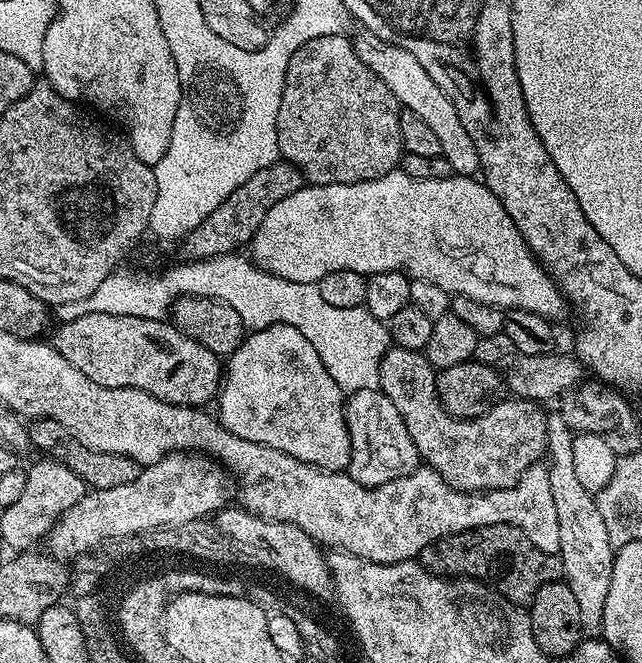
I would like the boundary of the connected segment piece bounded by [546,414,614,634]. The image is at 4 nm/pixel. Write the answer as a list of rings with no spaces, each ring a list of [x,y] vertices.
[[[559,414],[548,416],[546,446],[550,494],[554,498],[554,514],[558,514],[558,555],[564,567],[563,583],[570,586],[570,591],[578,602],[578,614],[582,614],[585,633],[596,634],[600,632],[602,610],[606,606],[606,594],[610,588],[614,545],[610,542],[610,533],[606,531],[606,522],[602,522],[602,514],[598,514],[596,496],[581,486],[575,474],[574,433]]]

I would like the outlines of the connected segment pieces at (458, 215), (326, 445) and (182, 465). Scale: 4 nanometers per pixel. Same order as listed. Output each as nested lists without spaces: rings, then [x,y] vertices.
[[[397,170],[386,174],[382,178],[374,178],[366,182],[331,184],[330,186],[313,184],[299,188],[294,194],[282,198],[282,202],[277,202],[270,209],[270,214],[266,214],[266,218],[262,218],[262,226],[258,226],[258,230],[254,234],[250,251],[252,251],[253,262],[264,271],[261,273],[278,280],[319,285],[320,280],[326,278],[326,274],[330,274],[334,270],[354,270],[366,278],[379,272],[403,272],[405,276],[412,280],[434,282],[434,286],[442,286],[442,290],[446,290],[452,296],[474,298],[474,302],[489,304],[501,310],[511,310],[514,308],[526,310],[527,312],[532,312],[535,316],[540,316],[544,320],[559,321],[559,316],[563,314],[564,308],[566,309],[566,301],[560,292],[560,288],[552,281],[548,271],[540,265],[540,261],[537,260],[536,255],[530,250],[526,238],[522,238],[518,226],[510,218],[510,214],[506,214],[502,202],[498,202],[498,198],[494,198],[494,194],[484,184],[483,179],[471,176],[457,176],[453,174],[441,180],[423,180],[422,178],[410,178],[410,174]]]
[[[271,324],[265,328],[249,331],[245,335],[244,341],[238,346],[238,350],[234,350],[231,356],[227,357],[226,375],[223,377],[218,393],[218,405],[220,404],[218,419],[222,426],[226,426],[226,430],[230,430],[230,434],[238,434],[238,438],[246,438],[246,442],[258,442],[262,446],[282,450],[282,454],[290,454],[290,458],[298,458],[302,462],[315,468],[322,468],[326,472],[344,472],[350,462],[350,434],[344,417],[345,403],[346,394],[338,386],[338,382],[334,382],[334,378],[330,378],[330,370],[326,370],[322,358],[318,358],[318,350],[314,350],[314,346],[310,346],[310,342],[306,342],[302,330],[294,330],[294,326],[285,324]]]
[[[172,453],[156,463],[145,465],[138,478],[129,484],[113,486],[110,490],[89,491],[53,526],[46,537],[46,544],[56,548],[57,557],[65,558],[72,551],[83,550],[105,537],[120,536],[125,532],[139,536],[141,533],[176,528],[186,522],[205,519],[210,514],[207,512],[220,512],[231,501],[228,500],[231,496],[233,499],[234,484],[223,465],[199,453]]]

